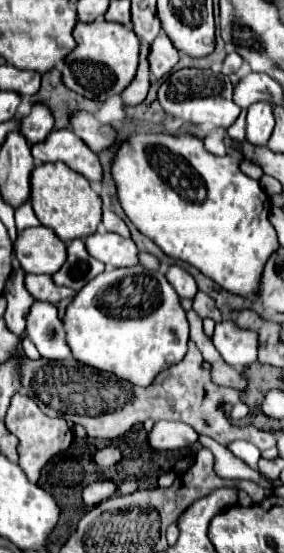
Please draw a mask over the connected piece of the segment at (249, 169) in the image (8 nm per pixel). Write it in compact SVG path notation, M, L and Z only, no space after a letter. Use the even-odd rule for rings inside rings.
M247 159L241 161L241 171L243 171L245 175L257 179L257 181L263 177L263 169L261 169L257 163L251 163L251 161L247 161Z

